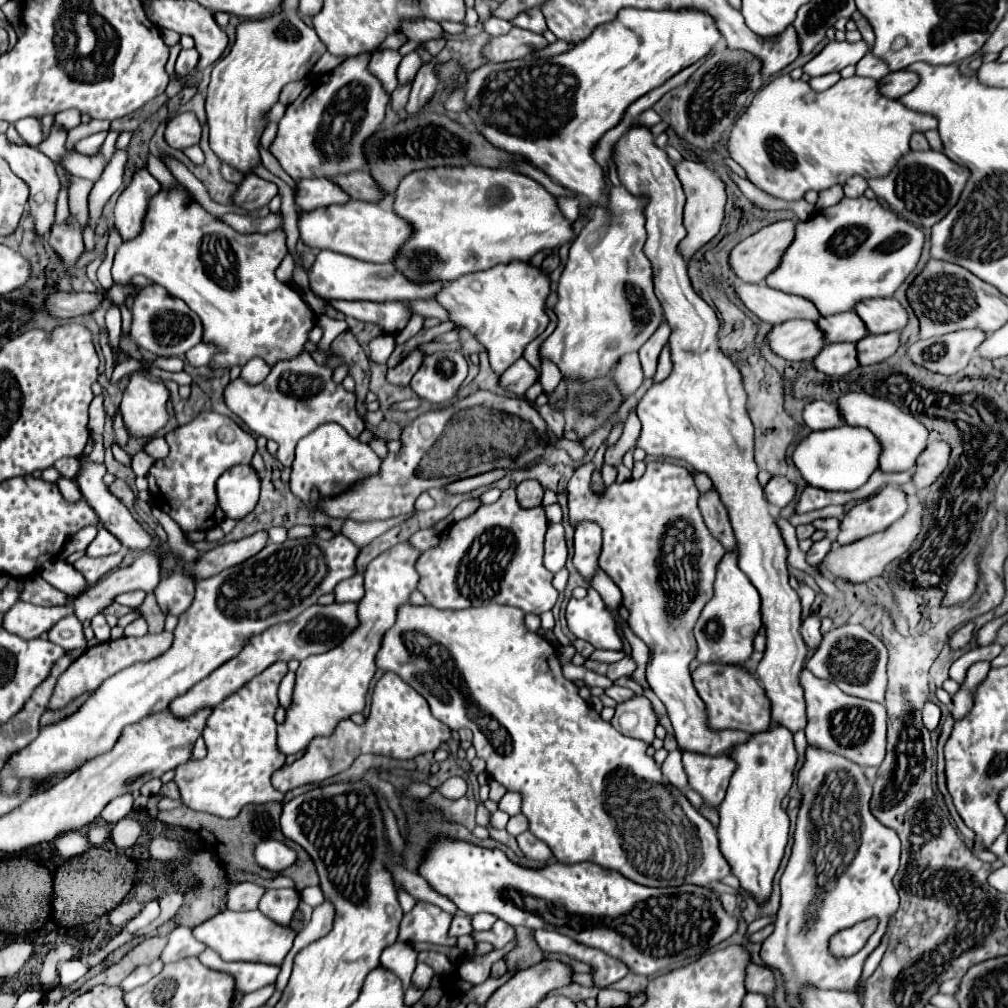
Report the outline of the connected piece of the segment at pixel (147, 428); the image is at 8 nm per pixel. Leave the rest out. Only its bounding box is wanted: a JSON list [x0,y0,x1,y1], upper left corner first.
[119,373,169,435]

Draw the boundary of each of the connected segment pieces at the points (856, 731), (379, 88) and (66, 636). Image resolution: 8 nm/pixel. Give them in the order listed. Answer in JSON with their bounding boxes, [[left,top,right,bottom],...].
[[801,671,887,767],[271,55,391,181],[47,615,87,651]]

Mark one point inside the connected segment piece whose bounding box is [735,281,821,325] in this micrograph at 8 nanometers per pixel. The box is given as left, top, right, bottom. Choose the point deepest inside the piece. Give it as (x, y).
(768, 304)

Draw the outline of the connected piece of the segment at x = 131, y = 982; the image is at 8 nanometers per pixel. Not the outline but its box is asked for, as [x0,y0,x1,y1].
[121,961,163,991]

